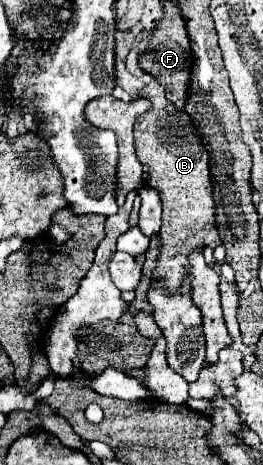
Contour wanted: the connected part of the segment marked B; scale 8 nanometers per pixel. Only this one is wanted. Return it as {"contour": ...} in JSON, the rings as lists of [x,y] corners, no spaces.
{"contour":[[[153,80],[139,90],[133,100],[147,98],[151,108],[135,122],[135,154],[143,164],[143,184],[159,192],[163,202],[163,228],[159,232],[159,256],[153,270],[153,280],[163,278],[171,292],[177,292],[185,278],[181,258],[187,258],[197,248],[217,246],[215,200],[209,178],[209,154],[205,144],[195,134],[195,126],[185,110],[175,108],[165,98],[165,88]]]}

